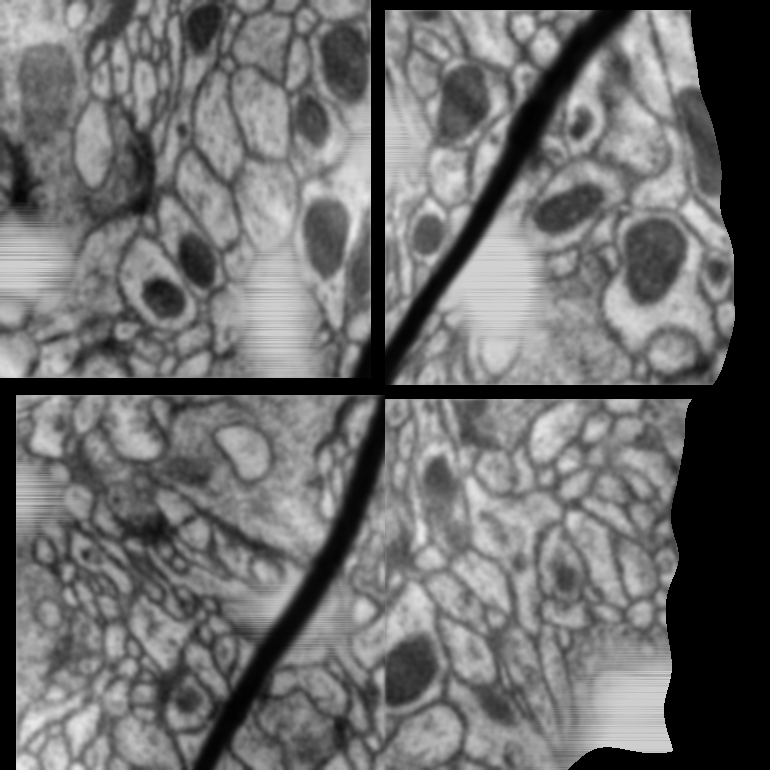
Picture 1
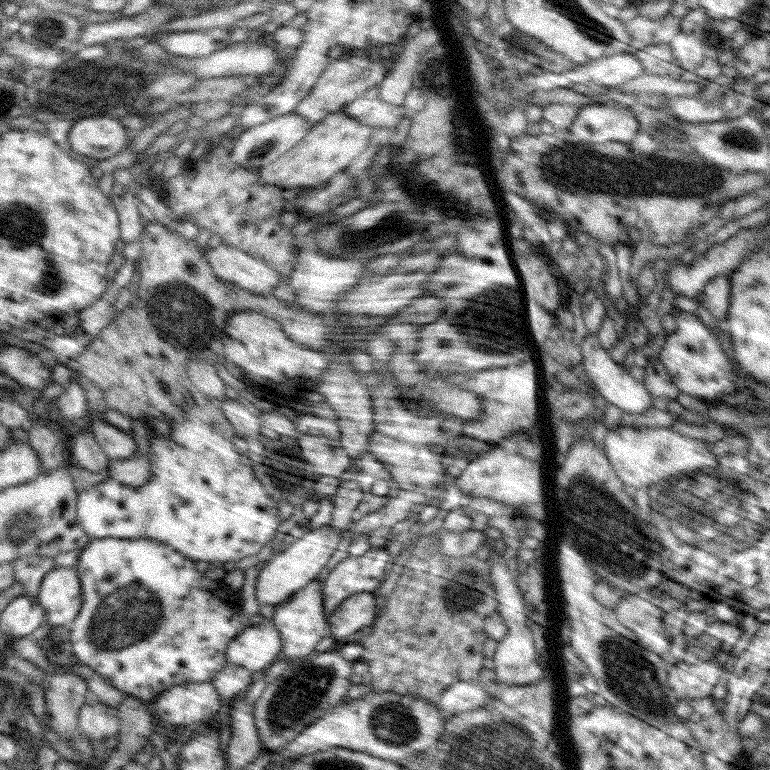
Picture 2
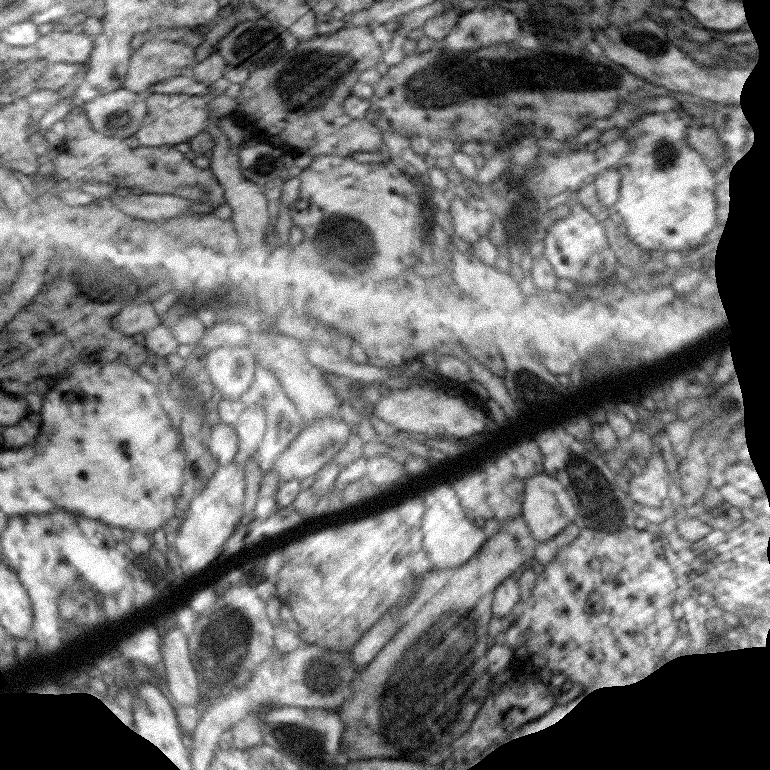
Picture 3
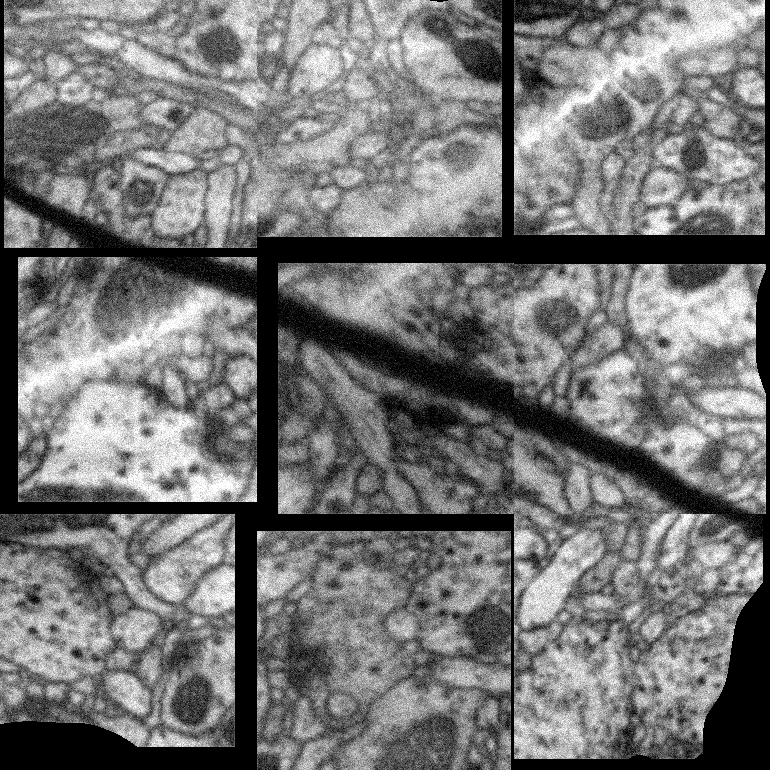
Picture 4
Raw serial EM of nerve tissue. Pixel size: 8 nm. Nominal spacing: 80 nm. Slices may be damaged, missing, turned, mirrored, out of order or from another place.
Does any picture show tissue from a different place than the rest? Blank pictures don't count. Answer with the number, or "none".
1

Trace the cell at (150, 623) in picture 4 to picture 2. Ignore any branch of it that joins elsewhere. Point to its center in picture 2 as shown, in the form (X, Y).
(255, 648)

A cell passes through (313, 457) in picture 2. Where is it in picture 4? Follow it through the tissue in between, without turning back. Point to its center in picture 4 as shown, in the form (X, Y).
(243, 376)

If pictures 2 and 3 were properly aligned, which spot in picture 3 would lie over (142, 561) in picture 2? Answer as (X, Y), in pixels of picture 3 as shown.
(64, 535)

